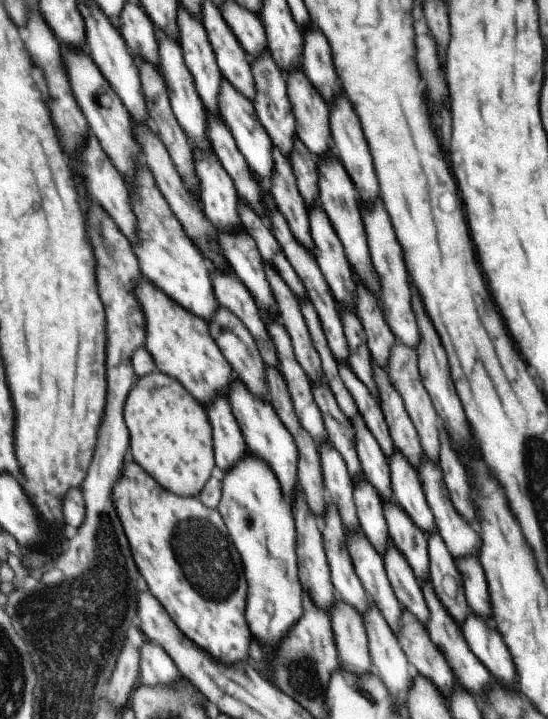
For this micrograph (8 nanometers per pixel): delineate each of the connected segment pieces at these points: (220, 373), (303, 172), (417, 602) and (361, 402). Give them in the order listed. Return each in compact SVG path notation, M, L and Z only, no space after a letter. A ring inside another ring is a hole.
M145 278L134 284L134 295L145 315L144 349L151 355L156 370L178 379L194 398L199 398L199 402L209 402L217 395L226 396L234 374L221 348L210 334L209 323L184 309Z
M295 136L288 159L295 177L295 182L307 208L317 202L317 171L313 154Z
M390 540L382 554L382 561L395 598L400 602L403 609L414 614L417 620L425 626L428 610L419 580L415 578L406 558L403 558L403 555L391 544Z
M341 361L337 362L337 364L340 379L349 391L358 415L363 419L363 424L371 432L371 436L375 438L375 442L381 448L383 456L388 459L393 454L394 446L392 445L378 399L367 392L367 388L357 380L349 365L341 364Z

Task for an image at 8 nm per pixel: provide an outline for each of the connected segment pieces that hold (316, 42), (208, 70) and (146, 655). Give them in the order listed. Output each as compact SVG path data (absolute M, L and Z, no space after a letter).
M313 28L302 30L299 62L310 82L315 82L315 86L319 86L319 90L323 90L323 98L327 98L327 102L335 94L341 92L335 72L333 72L333 64L331 64L329 44L327 44L325 36Z
M179 2L176 10L176 25L182 59L189 74L192 76L195 92L198 94L207 112L220 116L217 97L222 74L220 73L219 67L216 65L216 58L211 45L208 43L203 25L198 18L194 17L193 13L190 13L183 4Z
M144 641L138 649L138 683L143 686L171 686L181 678L171 658L159 644Z

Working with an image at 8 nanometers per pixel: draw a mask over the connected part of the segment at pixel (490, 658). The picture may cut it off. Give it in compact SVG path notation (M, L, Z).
M471 610L462 622L461 630L472 653L483 662L491 674L495 674L495 680L511 686L515 678L515 668L507 646L503 644L497 630L489 628L487 622Z

